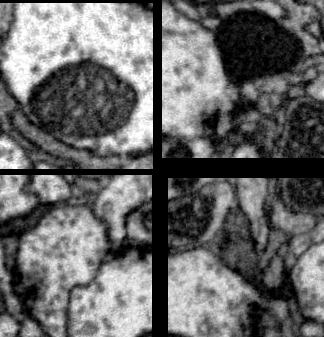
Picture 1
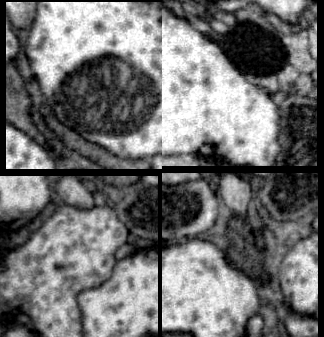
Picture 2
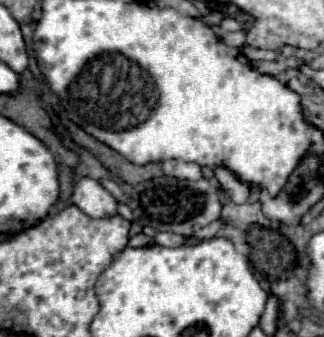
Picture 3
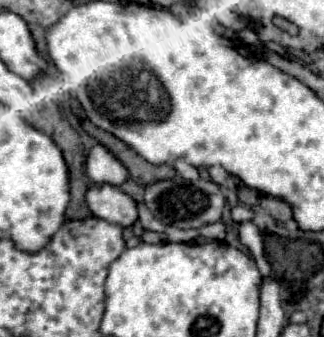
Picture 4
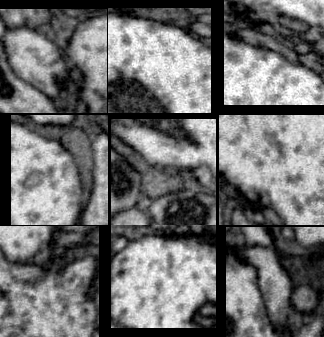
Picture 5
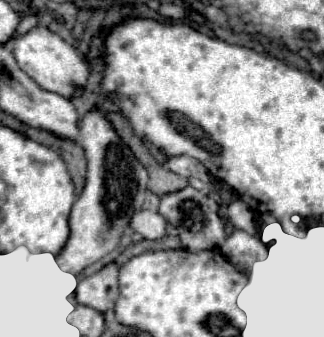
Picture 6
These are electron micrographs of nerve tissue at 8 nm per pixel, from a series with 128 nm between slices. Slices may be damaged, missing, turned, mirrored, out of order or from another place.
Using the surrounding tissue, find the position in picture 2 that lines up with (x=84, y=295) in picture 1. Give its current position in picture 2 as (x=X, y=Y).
(x=90, y=296)

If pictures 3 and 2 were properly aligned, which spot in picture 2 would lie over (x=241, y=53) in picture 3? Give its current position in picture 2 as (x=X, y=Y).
(x=234, y=50)

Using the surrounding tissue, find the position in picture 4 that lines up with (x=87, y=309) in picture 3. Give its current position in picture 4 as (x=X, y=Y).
(x=91, y=307)

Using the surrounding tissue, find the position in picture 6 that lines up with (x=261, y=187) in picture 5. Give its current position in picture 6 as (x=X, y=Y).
(x=259, y=185)

